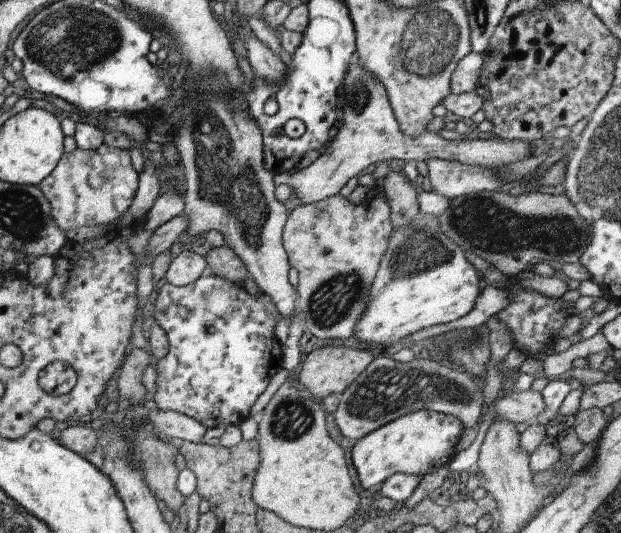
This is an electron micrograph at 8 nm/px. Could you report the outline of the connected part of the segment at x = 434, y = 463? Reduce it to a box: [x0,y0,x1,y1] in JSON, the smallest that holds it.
[352,409,465,490]

